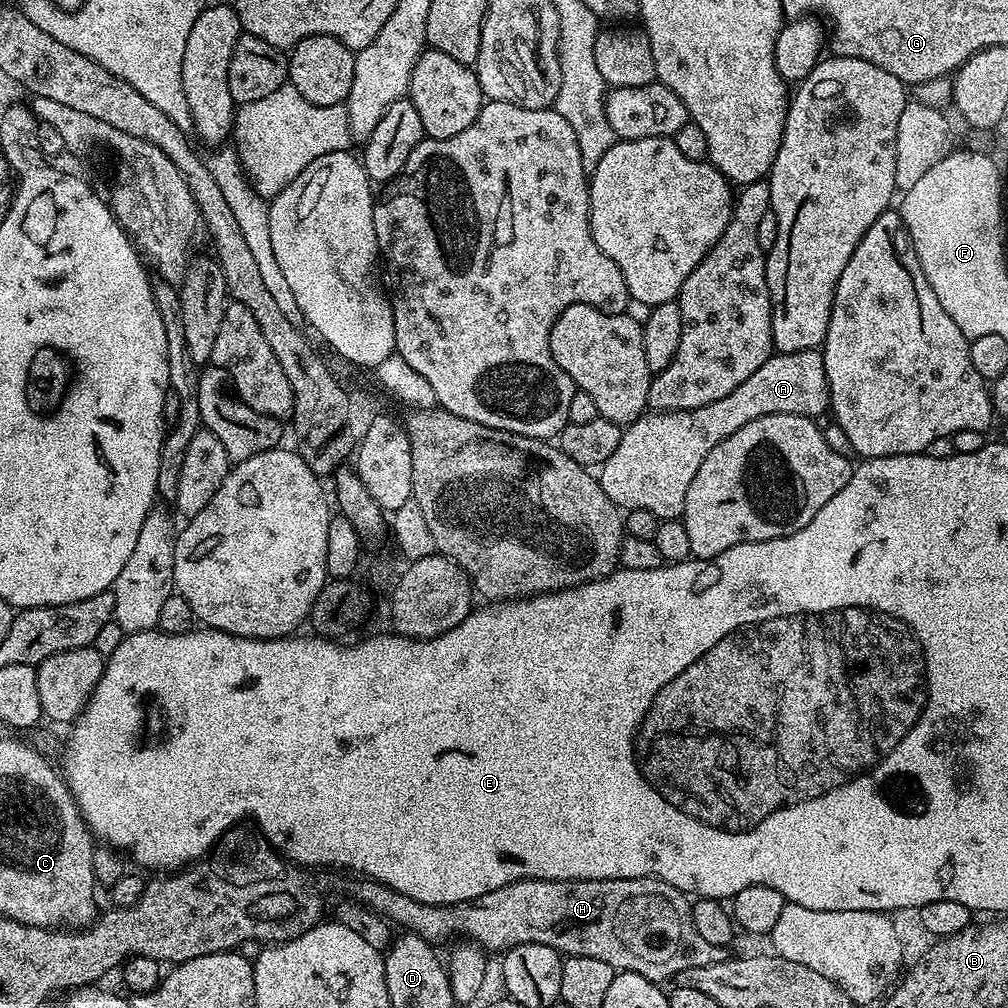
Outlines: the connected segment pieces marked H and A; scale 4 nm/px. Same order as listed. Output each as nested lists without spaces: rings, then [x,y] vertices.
[[[647,876],[646,878],[626,878],[625,880],[622,878],[614,878],[613,880],[519,880],[518,882],[510,882],[498,890],[490,890],[490,894],[482,894],[482,898],[474,898],[461,904],[423,904],[422,902],[414,902],[414,898],[406,898],[406,894],[398,894],[398,890],[394,890],[377,880],[367,878],[357,880],[360,881],[357,884],[350,885],[348,888],[349,894],[352,895],[349,897],[355,903],[363,904],[364,907],[369,908],[372,912],[377,912],[379,916],[384,917],[388,921],[389,925],[396,927],[397,924],[397,929],[405,932],[413,932],[414,935],[420,935],[426,943],[433,946],[444,944],[447,940],[454,939],[455,936],[464,936],[460,938],[487,950],[489,953],[497,952],[497,954],[503,954],[509,948],[522,946],[523,944],[550,946],[564,956],[598,958],[601,962],[606,962],[614,969],[622,972],[642,974],[648,980],[655,980],[657,982],[665,982],[664,980],[671,981],[682,970],[694,970],[694,966],[710,966],[714,962],[727,960],[730,956],[728,948],[710,946],[710,942],[706,942],[706,938],[702,938],[702,934],[698,934],[698,930],[694,930],[694,918],[692,917],[692,906],[689,897],[685,893],[679,892],[674,886],[670,886],[653,876]]]
[[[819,351],[810,352],[776,352],[769,356],[742,386],[734,386],[726,398],[718,398],[718,402],[706,402],[706,406],[698,406],[694,410],[681,412],[649,411],[627,425],[622,431],[622,442],[614,449],[614,454],[599,465],[598,479],[606,498],[614,502],[617,508],[628,512],[646,510],[654,514],[659,521],[675,520],[683,517],[686,490],[690,490],[690,482],[694,482],[694,474],[698,474],[698,466],[734,430],[742,430],[746,422],[754,422],[754,418],[762,418],[766,414],[798,414],[820,418],[829,411],[828,383],[826,382],[826,366],[823,355]]]

